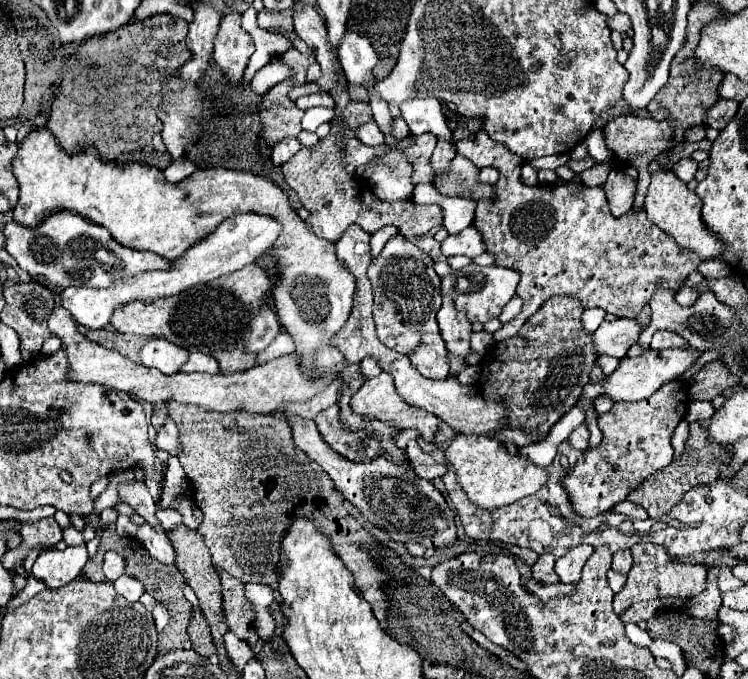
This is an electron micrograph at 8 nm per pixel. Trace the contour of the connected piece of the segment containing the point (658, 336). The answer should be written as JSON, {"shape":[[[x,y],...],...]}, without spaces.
{"shape":[[[658,330],[658,332],[654,334],[654,338],[652,338],[650,348],[654,348],[654,350],[664,350],[664,348],[690,348],[690,346],[688,346],[688,342],[686,342],[682,336],[672,334],[672,332],[668,332],[668,330]]]}

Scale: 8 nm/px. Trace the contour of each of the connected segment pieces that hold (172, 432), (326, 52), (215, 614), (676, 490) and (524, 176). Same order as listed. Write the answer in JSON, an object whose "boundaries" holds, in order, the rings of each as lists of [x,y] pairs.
{"boundaries":[[[[166,418],[166,424],[157,432],[155,444],[158,449],[166,451],[171,456],[180,454],[180,434],[170,418]]],[[[304,4],[298,14],[294,14],[294,32],[316,52],[316,62],[322,66],[322,76],[318,84],[330,92],[336,86],[336,68],[332,58],[332,48],[328,46],[328,34],[322,16],[314,6]]],[[[184,524],[174,528],[174,550],[176,550],[176,568],[180,570],[180,574],[184,576],[186,584],[192,586],[192,590],[196,592],[198,600],[200,600],[200,608],[204,612],[204,616],[208,618],[210,626],[214,626],[214,644],[222,642],[222,636],[228,632],[228,624],[226,624],[226,616],[222,610],[222,586],[220,586],[220,576],[216,572],[216,568],[210,562],[210,552],[204,546],[204,540],[200,538],[198,530],[190,530]]],[[[690,422],[690,436],[686,442],[684,456],[680,460],[670,462],[662,470],[656,470],[652,476],[648,476],[648,480],[642,482],[642,486],[634,488],[628,494],[628,500],[646,508],[646,512],[650,516],[662,516],[662,514],[666,514],[668,508],[672,508],[676,502],[680,502],[682,494],[686,494],[690,488],[694,488],[698,484],[714,482],[720,476],[720,466],[730,464],[730,460],[732,460],[732,452],[728,454],[728,450],[724,446],[712,442],[708,436],[708,430],[704,426],[700,426],[698,422]]],[[[525,163],[521,169],[521,181],[527,186],[535,186],[538,184],[538,176],[536,176],[538,170]]]]}

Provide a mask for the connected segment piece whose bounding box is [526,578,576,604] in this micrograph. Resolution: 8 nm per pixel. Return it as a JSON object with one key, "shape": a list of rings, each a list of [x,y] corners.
{"shape":[[[530,578],[528,582],[526,582],[526,590],[532,594],[532,596],[536,596],[536,598],[540,598],[540,602],[542,604],[546,604],[548,600],[554,600],[554,598],[558,598],[558,596],[568,596],[568,594],[574,594],[574,590],[576,590],[576,584],[542,584],[542,582],[538,582],[538,580],[534,580],[534,578]]]}

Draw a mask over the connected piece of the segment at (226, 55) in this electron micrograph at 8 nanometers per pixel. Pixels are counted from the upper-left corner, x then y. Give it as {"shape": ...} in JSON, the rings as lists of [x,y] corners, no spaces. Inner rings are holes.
{"shape":[[[232,12],[224,16],[214,42],[214,60],[230,86],[236,86],[242,80],[242,72],[252,52],[254,42],[252,36],[242,30],[240,14]]]}

